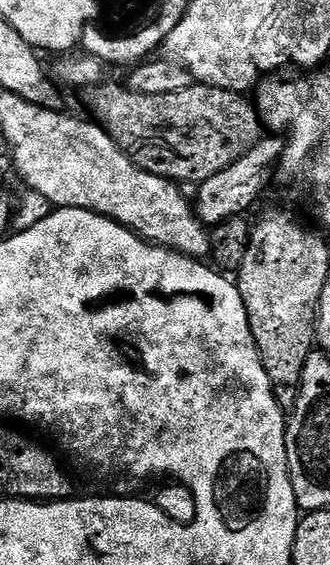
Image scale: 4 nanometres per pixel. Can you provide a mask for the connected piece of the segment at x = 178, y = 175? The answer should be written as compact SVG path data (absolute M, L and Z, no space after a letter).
M101 82L87 92L88 107L92 110L91 118L133 161L143 169L163 179L170 179L177 184L194 182L205 183L222 173L234 161L241 159L249 149L256 146L262 138L260 113L251 102L248 103L239 91L227 91L217 87L193 85L178 89L178 93L161 95L143 95L128 90L127 86Z

